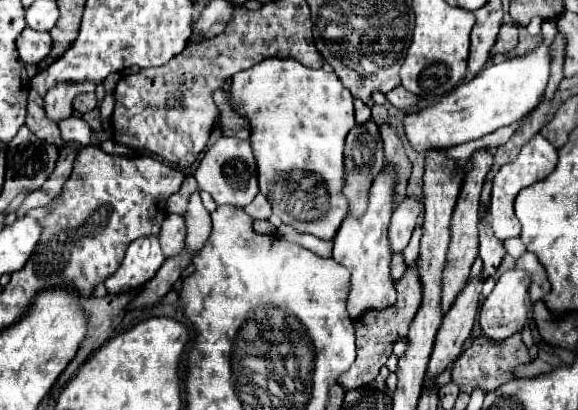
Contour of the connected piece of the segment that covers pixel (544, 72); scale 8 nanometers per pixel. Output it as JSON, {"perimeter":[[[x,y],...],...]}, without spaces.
{"perimeter":[[[544,21],[542,23],[544,43],[536,47],[530,55],[506,59],[502,63],[484,67],[474,79],[458,85],[448,95],[440,97],[432,105],[410,111],[404,117],[404,133],[408,143],[418,153],[426,153],[432,149],[450,149],[474,139],[480,139],[488,133],[494,133],[500,127],[512,125],[532,109],[536,109],[538,99],[544,95],[550,77],[550,45],[556,37],[556,23]]]}

